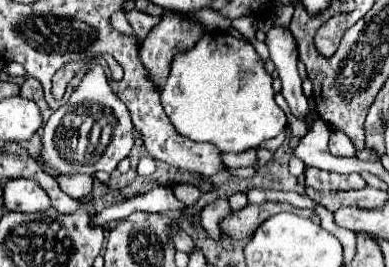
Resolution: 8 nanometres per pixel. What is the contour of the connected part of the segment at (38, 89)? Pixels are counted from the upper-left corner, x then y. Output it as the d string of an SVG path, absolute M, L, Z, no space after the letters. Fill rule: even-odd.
M27 75L25 83L21 85L19 95L21 95L21 97L25 97L25 99L31 99L31 101L37 101L37 99L41 99L41 97L43 97L43 87L41 87L41 83L39 83L37 79L33 79L33 77L29 77L29 75Z

